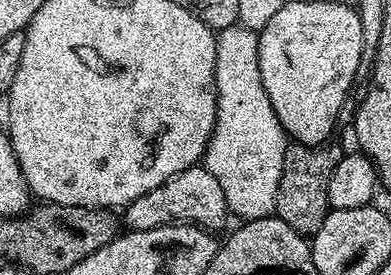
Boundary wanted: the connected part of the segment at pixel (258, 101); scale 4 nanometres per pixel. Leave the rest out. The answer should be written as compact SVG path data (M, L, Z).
M240 27L219 29L216 37L216 125L208 149L204 152L202 167L210 170L218 186L222 186L229 213L246 221L266 218L275 213L278 186L282 182L284 155L290 146L290 140L282 122L278 122L278 114L274 114L274 106L270 106L266 86L262 86L262 70L258 70L259 35L248 28Z

